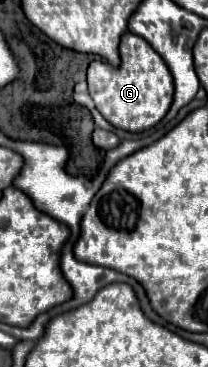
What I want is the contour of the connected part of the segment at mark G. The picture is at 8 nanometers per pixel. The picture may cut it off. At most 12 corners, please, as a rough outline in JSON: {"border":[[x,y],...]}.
{"border":[[138,35],[120,65],[92,63],[88,93],[114,127],[142,131],[172,105],[172,75]]}

